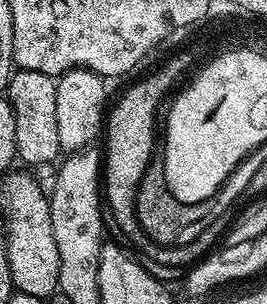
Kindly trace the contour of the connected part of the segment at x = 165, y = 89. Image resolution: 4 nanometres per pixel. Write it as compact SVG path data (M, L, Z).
M177 54L174 58L166 60L162 66L157 66L153 74L133 82L117 98L117 103L110 105L107 117L103 123L103 142L105 138L105 150L103 149L103 202L113 213L117 226L133 241L134 251L142 250L153 262L161 266L185 266L192 267L200 262L214 247L222 241L222 231L217 228L201 228L190 242L182 241L176 245L162 245L155 239L149 238L137 217L137 190L140 181L143 180L144 170L147 168L155 153L153 147L153 133L159 130L159 114L157 109L165 97L168 99L174 93L173 85L184 76L188 75L189 58L185 54Z

